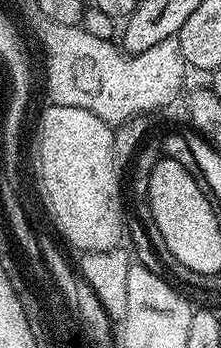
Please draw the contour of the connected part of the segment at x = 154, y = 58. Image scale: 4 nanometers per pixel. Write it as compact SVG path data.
M43 23L41 27L42 44L46 47L46 92L50 95L50 104L76 106L80 110L96 114L96 118L108 125L117 126L131 120L133 116L158 112L161 108L168 107L178 95L183 95L182 83L186 80L188 65L180 54L180 42L176 38L159 42L157 46L152 46L149 53L141 52L131 56L129 52L122 51L114 40L92 38L92 34L88 34L80 26L73 28Z

